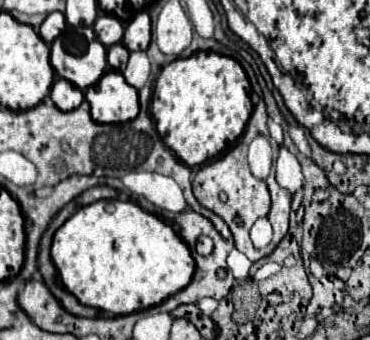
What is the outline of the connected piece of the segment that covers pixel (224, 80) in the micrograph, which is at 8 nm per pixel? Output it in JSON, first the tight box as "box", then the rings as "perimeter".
{"box":[150,51,252,165],"perimeter":[[[198,51],[162,69],[154,85],[150,111],[164,145],[184,165],[204,165],[232,149],[244,133],[252,115],[250,83],[244,69],[232,57]]]}

